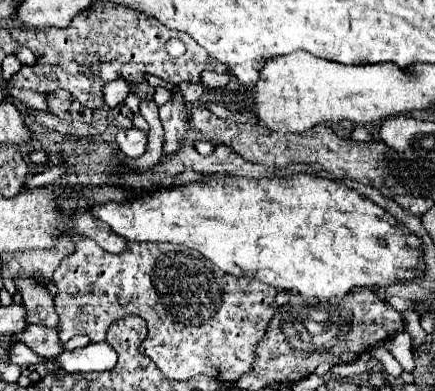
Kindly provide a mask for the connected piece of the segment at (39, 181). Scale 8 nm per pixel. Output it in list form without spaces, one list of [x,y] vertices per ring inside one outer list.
[[[49,166],[43,172],[37,173],[35,178],[31,179],[27,186],[24,186],[21,191],[33,190],[37,187],[47,186],[54,183],[59,177],[64,175],[67,169],[61,166]]]

